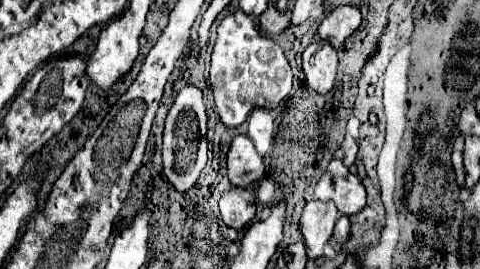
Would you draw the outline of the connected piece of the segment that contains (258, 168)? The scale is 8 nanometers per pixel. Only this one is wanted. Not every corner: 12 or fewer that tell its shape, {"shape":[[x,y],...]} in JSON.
{"shape":[[237,135],[227,153],[235,187],[251,187],[265,175],[263,159],[247,135]]}

